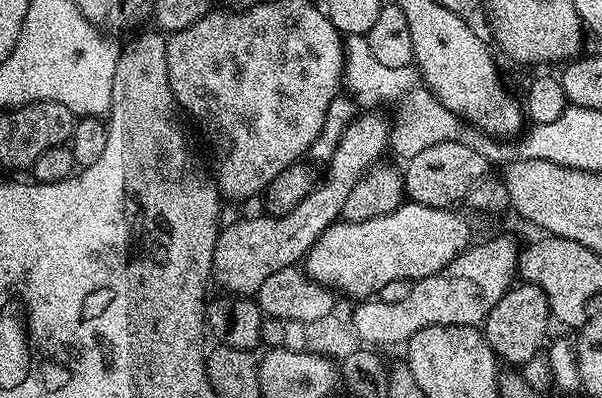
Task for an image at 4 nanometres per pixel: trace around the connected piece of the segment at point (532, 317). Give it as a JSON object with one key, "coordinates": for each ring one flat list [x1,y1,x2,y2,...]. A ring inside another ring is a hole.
{"coordinates":[[520,281,509,287,508,292,498,301,498,305,490,309,483,321,482,330,484,339,492,346,497,360,505,364,508,362,508,365,523,365,545,350,549,342,548,326,553,326,553,323,546,293,542,293,538,285]]}

